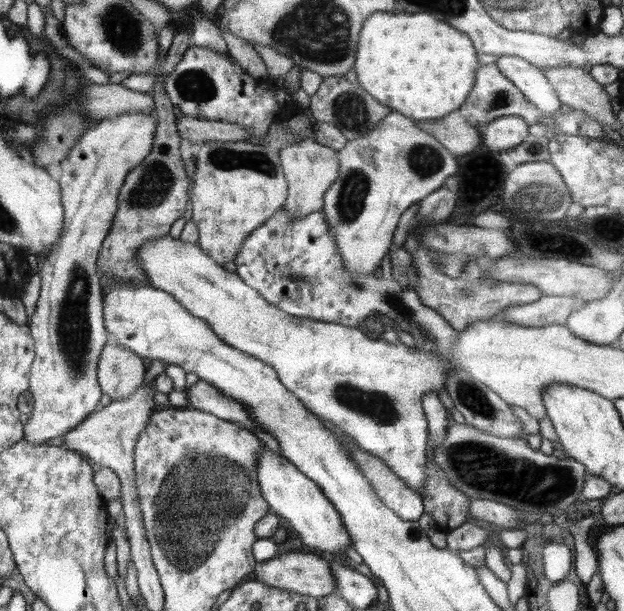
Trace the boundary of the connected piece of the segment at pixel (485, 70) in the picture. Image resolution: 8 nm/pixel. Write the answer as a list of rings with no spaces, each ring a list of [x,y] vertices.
[[[495,64],[480,66],[476,70],[475,80],[474,89],[462,105],[463,113],[474,117],[475,123],[487,124],[503,115],[520,116],[529,126],[541,121],[541,111],[522,95]]]

